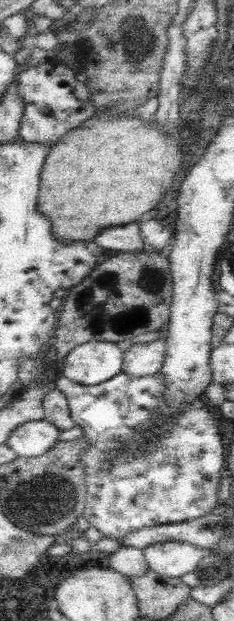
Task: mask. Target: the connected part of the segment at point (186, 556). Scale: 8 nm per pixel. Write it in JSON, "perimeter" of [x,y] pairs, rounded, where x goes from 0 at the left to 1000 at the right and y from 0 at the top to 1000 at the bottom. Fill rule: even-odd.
{"perimeter":[[[671,873],[607,886],[632,916],[671,924],[774,931],[825,924],[842,908],[885,889],[808,873]]]}

